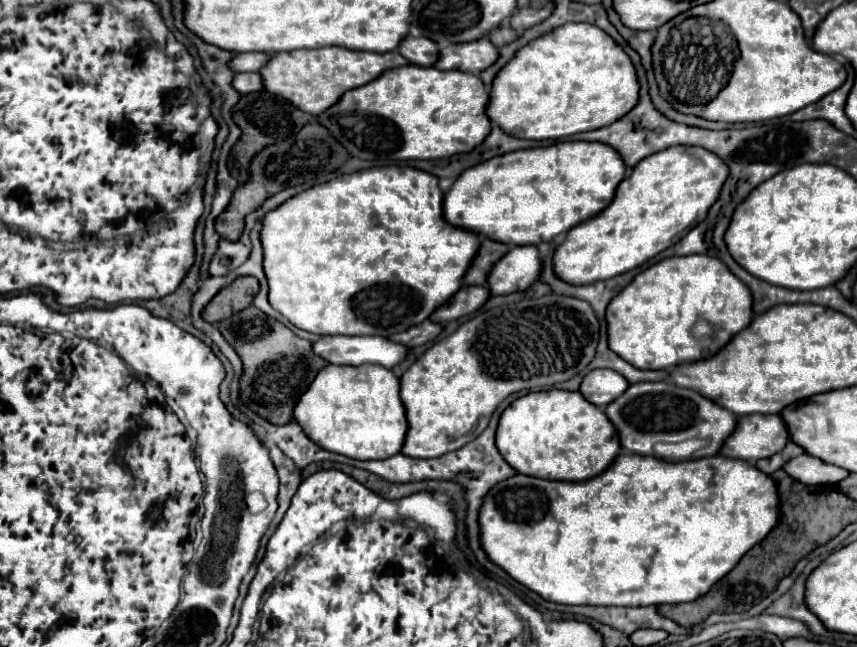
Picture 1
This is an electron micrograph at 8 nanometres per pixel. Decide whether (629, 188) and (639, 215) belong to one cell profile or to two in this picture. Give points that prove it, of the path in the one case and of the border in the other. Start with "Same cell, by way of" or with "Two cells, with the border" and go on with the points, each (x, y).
Same cell, by way of (635, 202)

